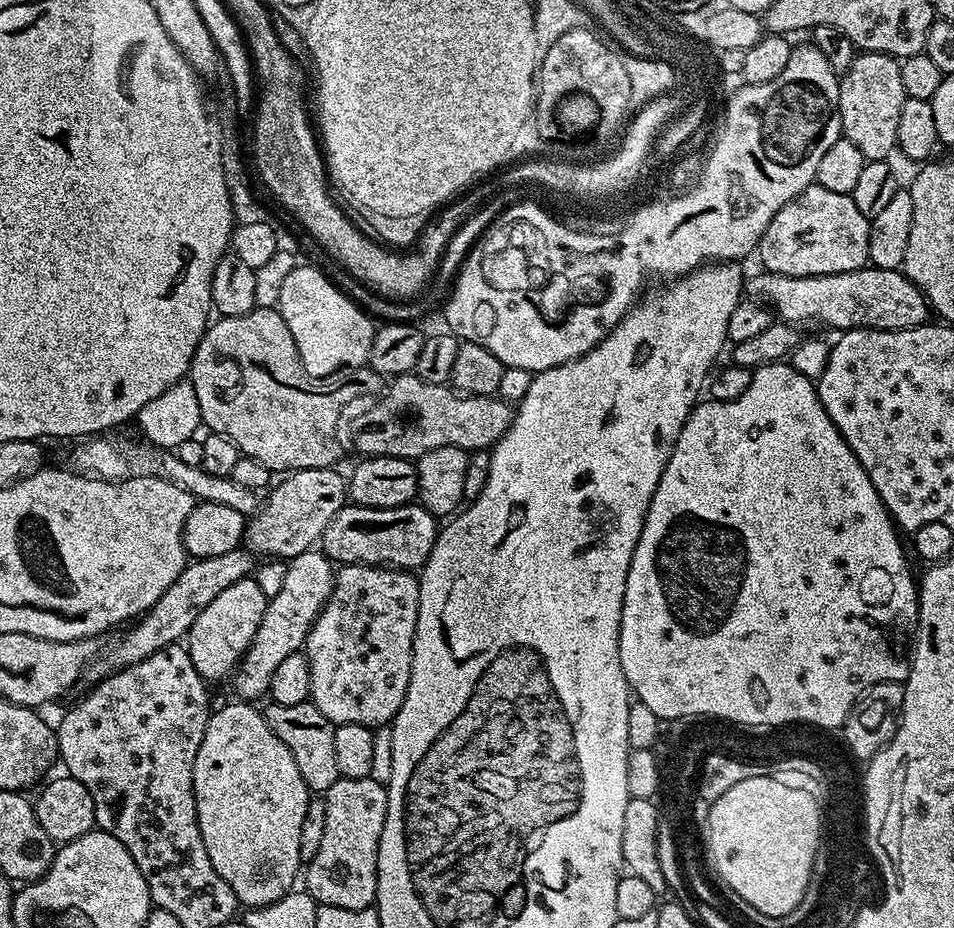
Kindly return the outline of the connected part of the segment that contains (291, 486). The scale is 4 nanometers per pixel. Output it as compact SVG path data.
M330 467L287 473L245 523L243 547L260 558L291 558L309 551L319 541L322 530L330 526L330 518L346 503L346 476L336 471Z

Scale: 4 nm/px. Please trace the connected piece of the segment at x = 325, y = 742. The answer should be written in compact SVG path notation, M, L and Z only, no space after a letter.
M310 702L298 706L269 703L267 707L263 709L264 721L270 726L278 742L282 742L286 750L290 750L294 763L298 766L298 774L302 774L302 782L306 782L309 793L328 792L330 786L334 786L334 782L341 779L338 761L334 758L336 725L326 718L326 714L322 714L322 710L318 710L318 706Z

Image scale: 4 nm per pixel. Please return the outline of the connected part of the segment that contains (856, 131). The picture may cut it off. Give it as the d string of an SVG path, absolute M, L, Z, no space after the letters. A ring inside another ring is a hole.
M861 51L854 56L852 65L839 77L839 82L840 126L843 139L854 142L854 146L862 150L865 161L888 160L891 152L897 151L898 113L902 110L902 102L906 99L902 86L900 60L882 52Z

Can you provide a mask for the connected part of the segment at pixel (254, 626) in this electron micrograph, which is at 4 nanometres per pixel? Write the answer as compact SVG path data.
M245 578L234 582L234 586L226 586L226 590L194 618L194 626L190 626L186 637L186 647L194 670L198 670L205 682L220 680L224 675L225 679L239 664L262 622L262 614L266 614L268 598L262 594L255 578Z

